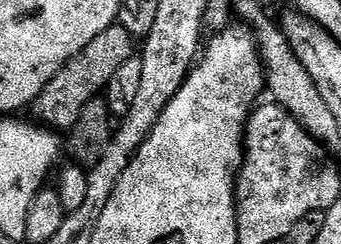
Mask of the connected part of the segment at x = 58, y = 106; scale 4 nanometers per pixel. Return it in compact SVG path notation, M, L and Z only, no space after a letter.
M118 23L103 30L103 34L95 34L95 38L91 38L91 42L87 42L87 46L83 46L75 58L67 61L59 74L47 82L47 86L43 86L43 94L39 94L39 98L31 105L31 112L38 116L36 119L50 130L71 130L79 122L86 106L104 93L115 70L119 70L123 62L134 59L133 44L135 37L127 34L127 30L123 30Z

